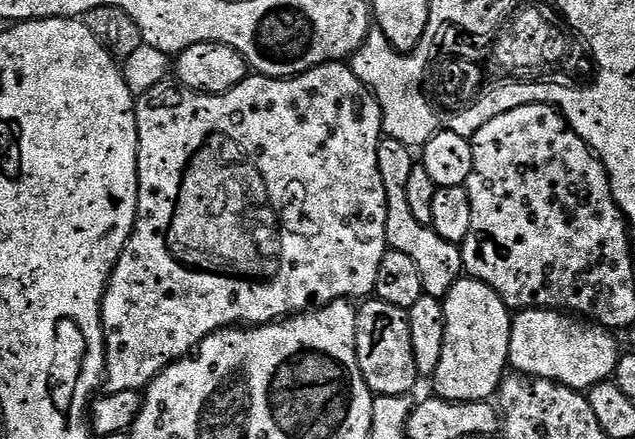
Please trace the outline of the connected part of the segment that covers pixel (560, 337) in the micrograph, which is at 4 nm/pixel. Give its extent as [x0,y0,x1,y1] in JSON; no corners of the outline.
[509,310,619,392]

